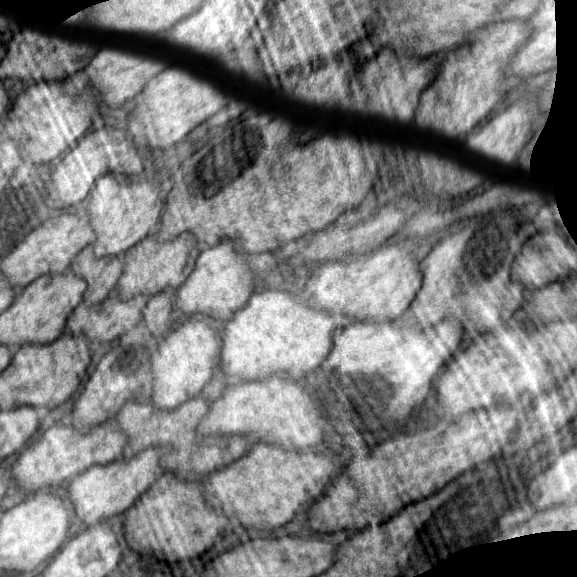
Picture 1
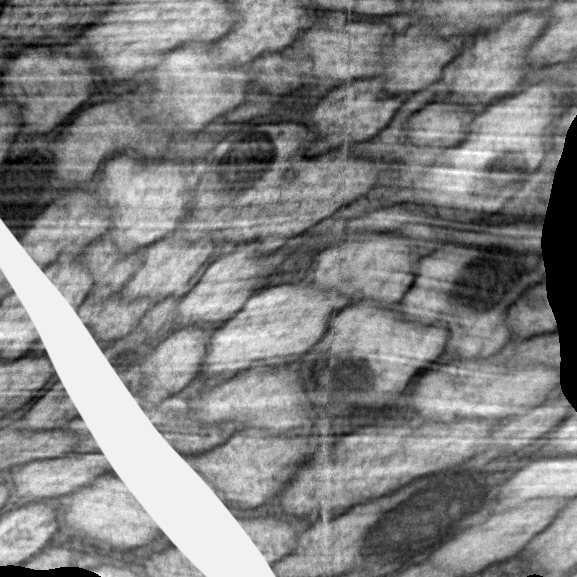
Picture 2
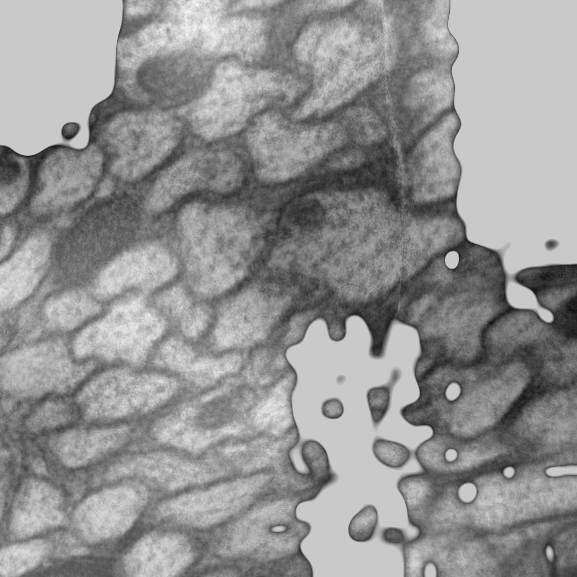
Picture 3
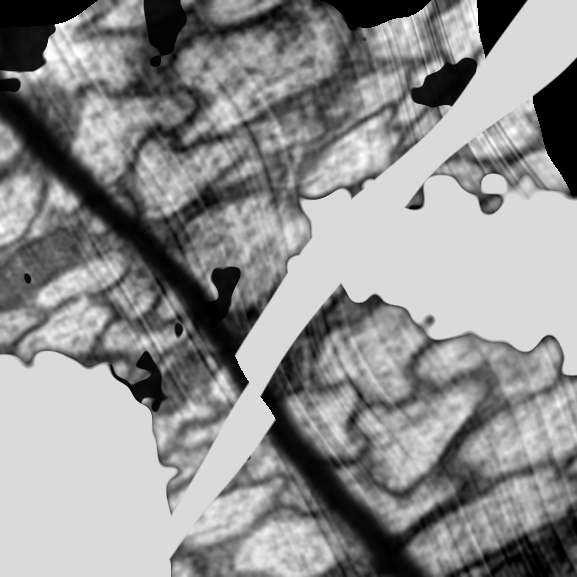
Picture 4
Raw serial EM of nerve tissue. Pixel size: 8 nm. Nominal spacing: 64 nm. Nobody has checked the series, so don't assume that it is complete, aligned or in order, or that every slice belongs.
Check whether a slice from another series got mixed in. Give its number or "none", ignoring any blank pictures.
none

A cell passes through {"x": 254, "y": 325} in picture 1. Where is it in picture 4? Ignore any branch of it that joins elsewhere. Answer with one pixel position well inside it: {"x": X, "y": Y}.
{"x": 308, "y": 427}

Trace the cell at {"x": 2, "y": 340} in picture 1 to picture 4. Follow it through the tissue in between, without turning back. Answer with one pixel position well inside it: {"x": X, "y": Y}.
{"x": 71, "y": 331}

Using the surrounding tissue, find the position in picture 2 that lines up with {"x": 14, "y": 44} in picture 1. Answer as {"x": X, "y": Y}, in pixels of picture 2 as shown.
{"x": 7, "y": 7}

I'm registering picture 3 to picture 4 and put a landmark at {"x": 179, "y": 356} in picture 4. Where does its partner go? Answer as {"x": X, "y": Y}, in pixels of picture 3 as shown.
{"x": 233, "y": 384}

